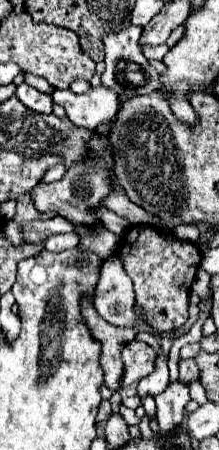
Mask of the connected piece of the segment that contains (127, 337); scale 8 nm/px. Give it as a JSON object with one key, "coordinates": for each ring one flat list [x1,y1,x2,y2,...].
{"coordinates":[[81,296,81,314,87,322,87,328,89,328,91,336,101,344,99,362,101,362,101,368,105,372,105,384,113,390,113,388,117,388,117,380,123,374,121,358,123,346,135,338,137,330,119,328,119,326,113,326,109,322,105,322,97,314,91,296]]}

